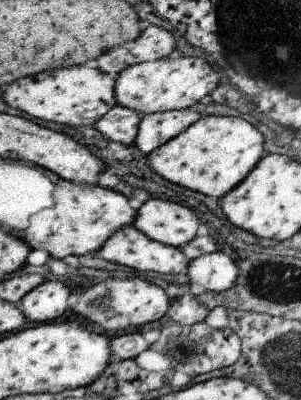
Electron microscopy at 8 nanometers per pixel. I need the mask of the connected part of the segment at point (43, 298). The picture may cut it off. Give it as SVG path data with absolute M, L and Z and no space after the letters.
M48 280L27 294L20 306L29 322L49 322L59 316L63 318L63 314L69 310L71 293L65 284Z

